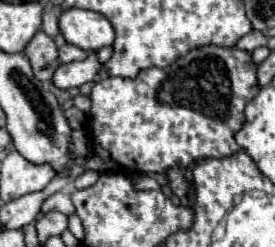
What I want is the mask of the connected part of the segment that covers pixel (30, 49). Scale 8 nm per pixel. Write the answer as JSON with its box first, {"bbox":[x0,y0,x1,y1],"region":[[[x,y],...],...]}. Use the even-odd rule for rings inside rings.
{"bbox":[24,30,60,82],"region":[[[40,30],[28,42],[28,46],[24,48],[24,54],[28,56],[28,60],[32,64],[34,76],[40,82],[52,82],[54,70],[58,70],[58,66],[60,66],[60,62],[58,62],[58,50],[56,50],[54,40]]]}

